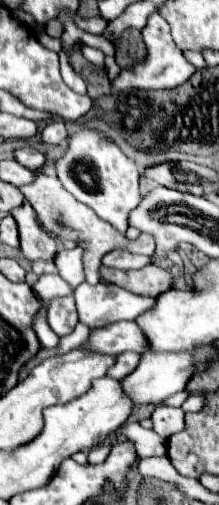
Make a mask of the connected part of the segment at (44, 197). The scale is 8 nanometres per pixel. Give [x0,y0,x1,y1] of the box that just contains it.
[21,173,155,285]

